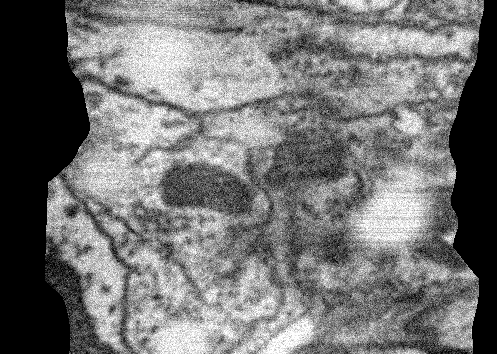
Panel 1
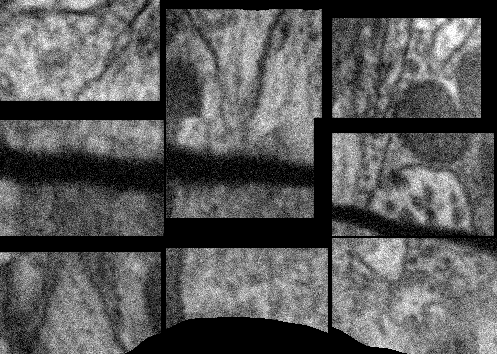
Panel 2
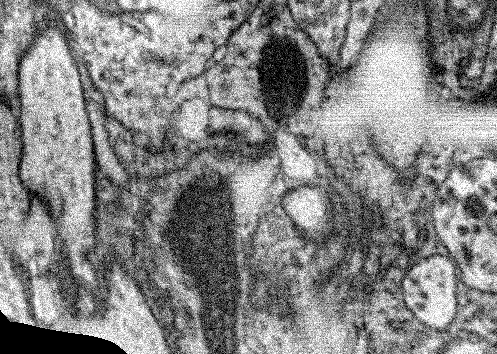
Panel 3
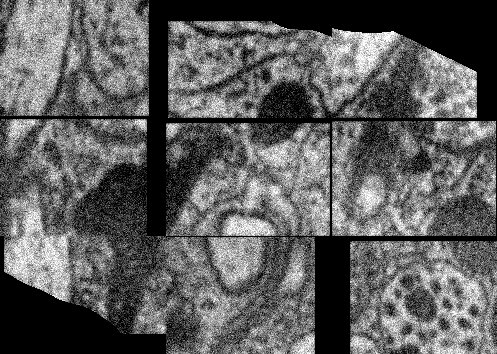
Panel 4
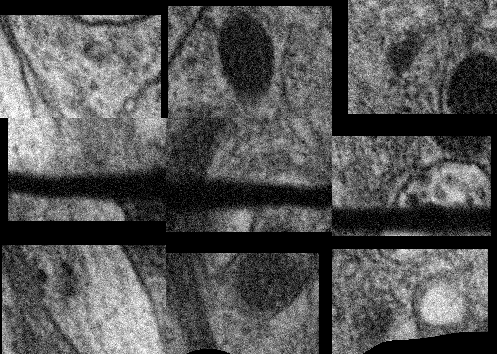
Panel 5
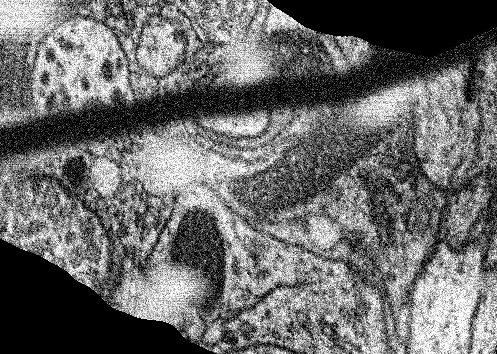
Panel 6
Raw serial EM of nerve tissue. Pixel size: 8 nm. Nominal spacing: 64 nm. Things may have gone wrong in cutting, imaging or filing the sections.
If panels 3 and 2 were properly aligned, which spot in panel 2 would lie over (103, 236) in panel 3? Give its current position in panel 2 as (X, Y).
(23, 192)

